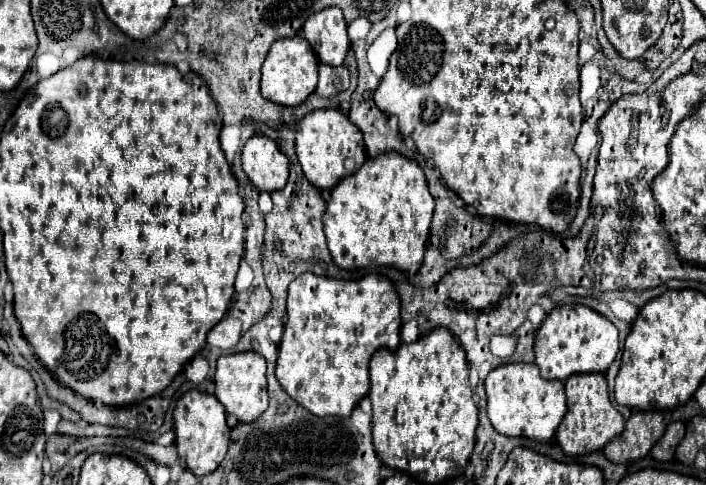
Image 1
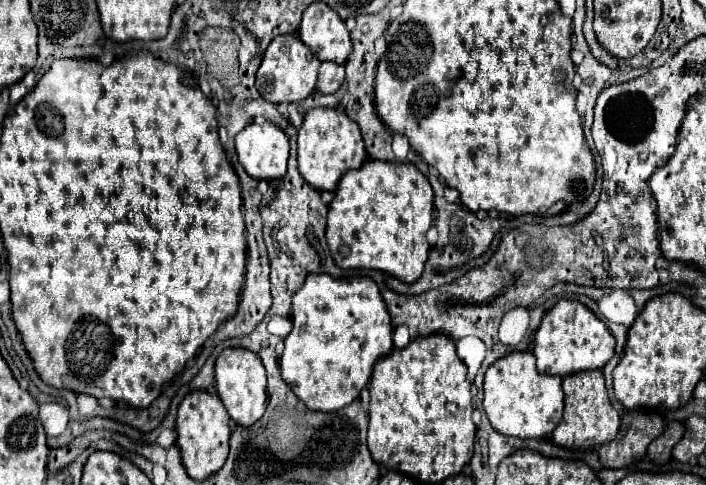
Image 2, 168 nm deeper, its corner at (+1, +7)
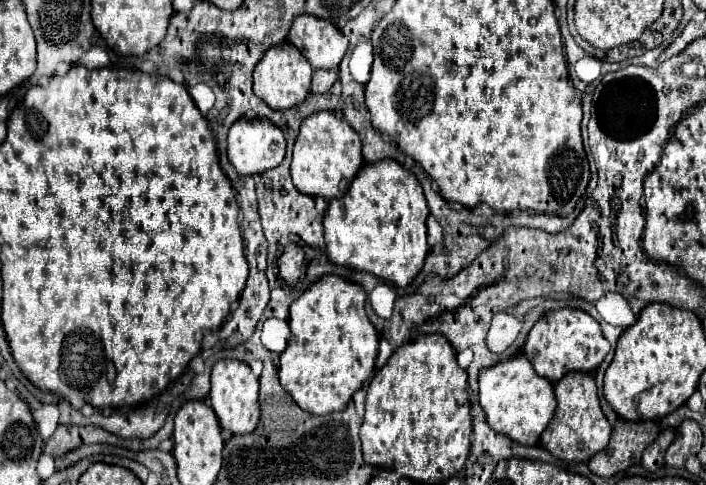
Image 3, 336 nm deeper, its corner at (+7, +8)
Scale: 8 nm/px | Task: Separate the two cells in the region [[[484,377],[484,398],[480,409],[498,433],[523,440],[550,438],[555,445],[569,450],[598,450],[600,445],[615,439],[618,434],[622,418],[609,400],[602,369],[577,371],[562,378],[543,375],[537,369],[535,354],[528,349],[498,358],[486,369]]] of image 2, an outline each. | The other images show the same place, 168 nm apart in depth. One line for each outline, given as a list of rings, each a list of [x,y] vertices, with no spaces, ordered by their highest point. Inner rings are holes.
[[[531,349],[511,352],[498,358],[486,369],[484,377],[484,398],[480,409],[485,412],[495,431],[503,435],[519,437],[523,440],[527,438],[550,438],[552,431],[557,427],[563,415],[564,392],[562,378],[541,374],[537,369],[536,357]]]
[[[602,369],[577,371],[572,375],[562,377],[563,415],[550,436],[550,440],[555,445],[569,450],[598,450],[603,443],[615,439],[622,418],[609,400],[603,377]]]

